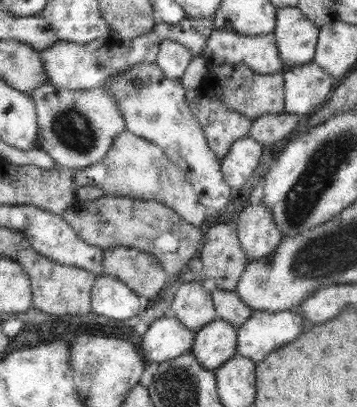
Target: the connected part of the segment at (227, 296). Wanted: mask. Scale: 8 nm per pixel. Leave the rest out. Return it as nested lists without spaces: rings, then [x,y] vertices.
[[[214,289],[211,294],[217,318],[229,322],[235,328],[240,327],[253,314],[252,308],[236,292]]]

